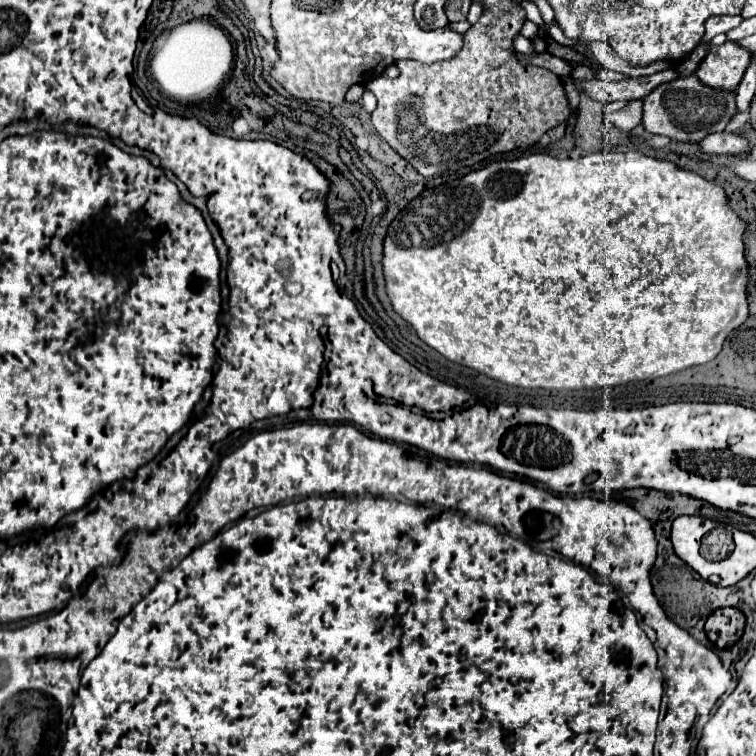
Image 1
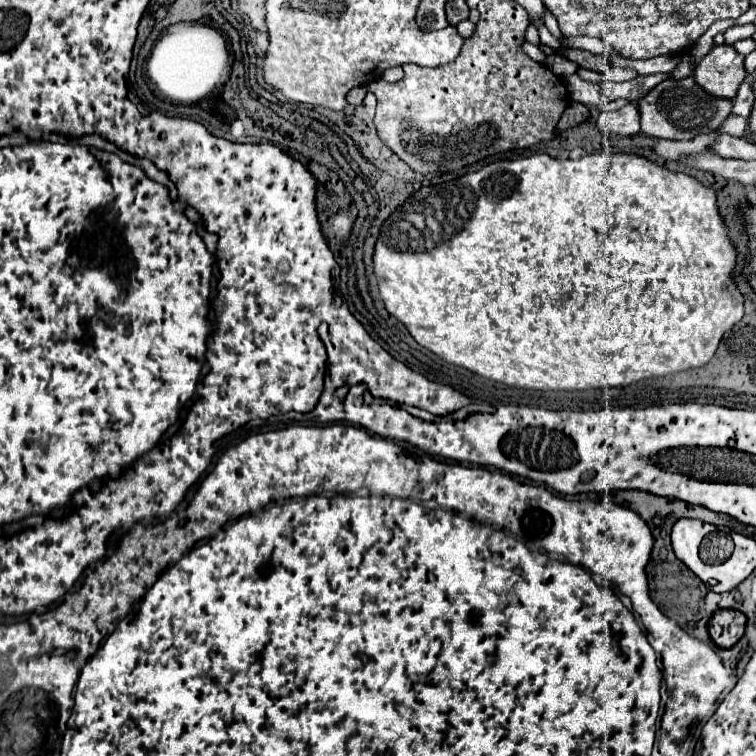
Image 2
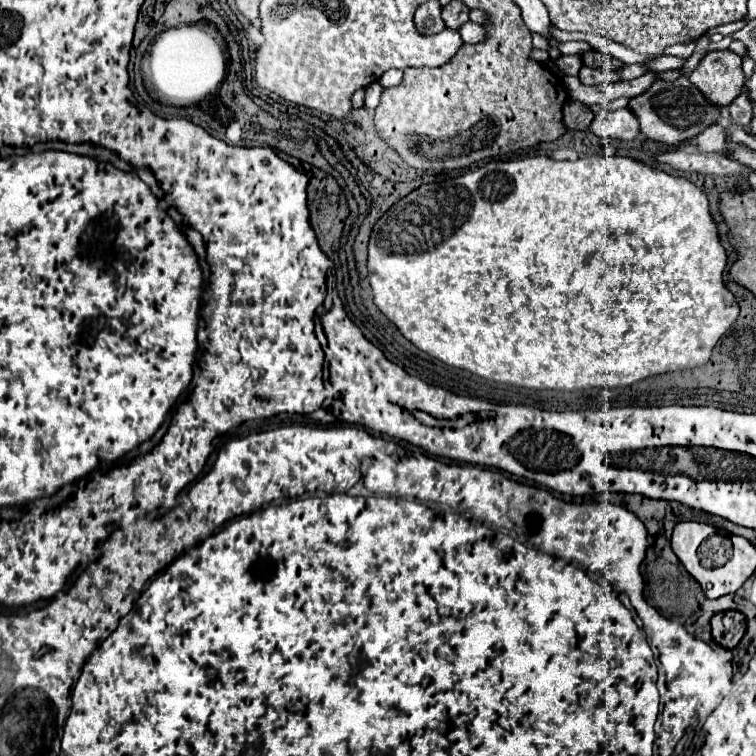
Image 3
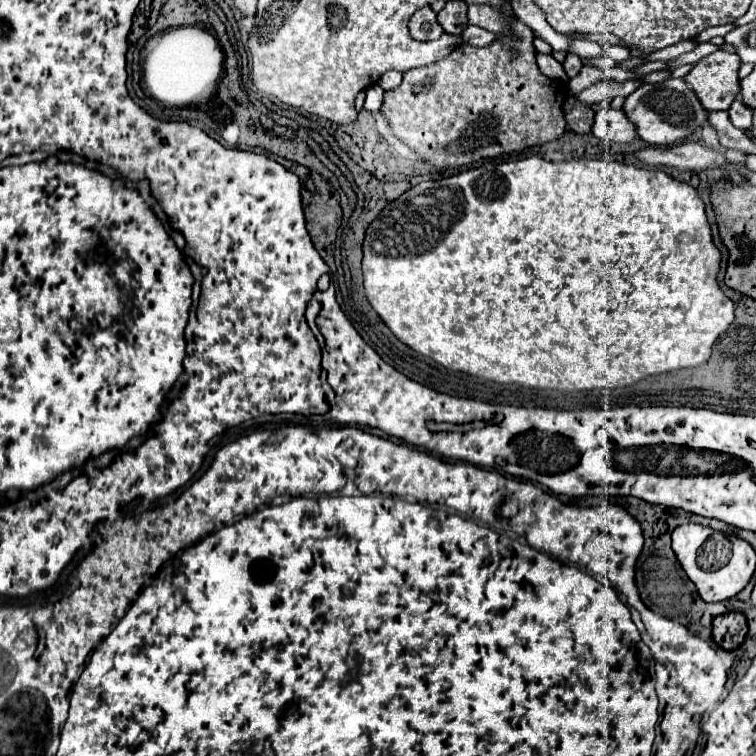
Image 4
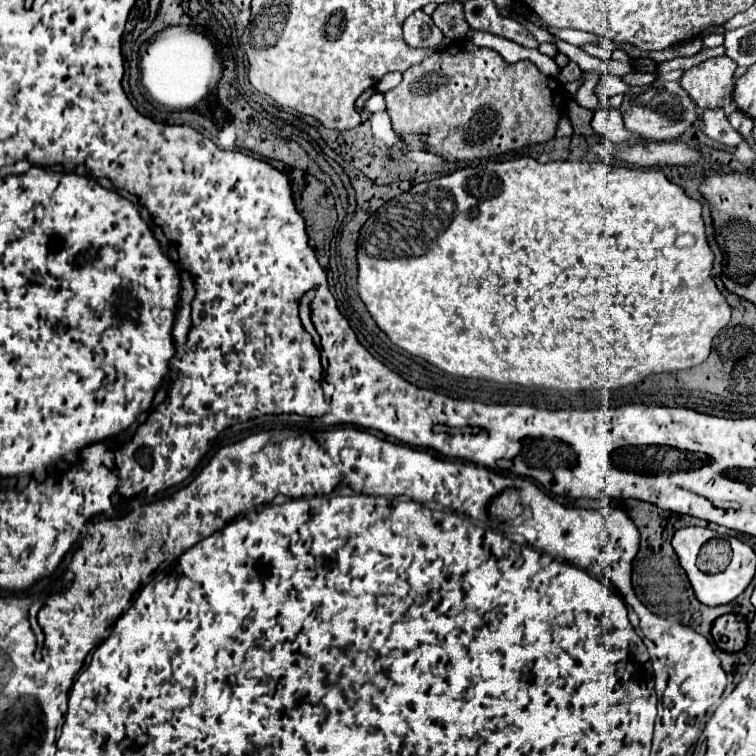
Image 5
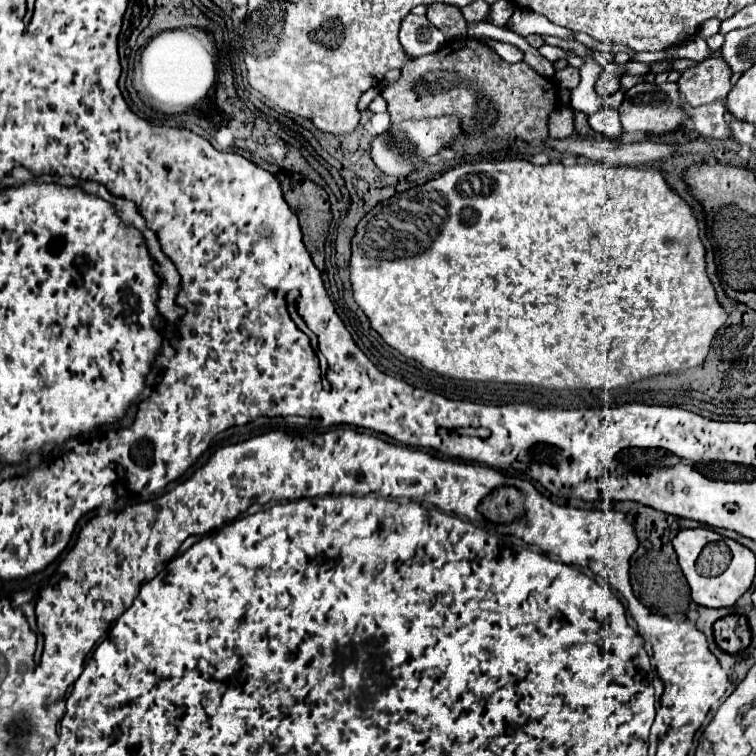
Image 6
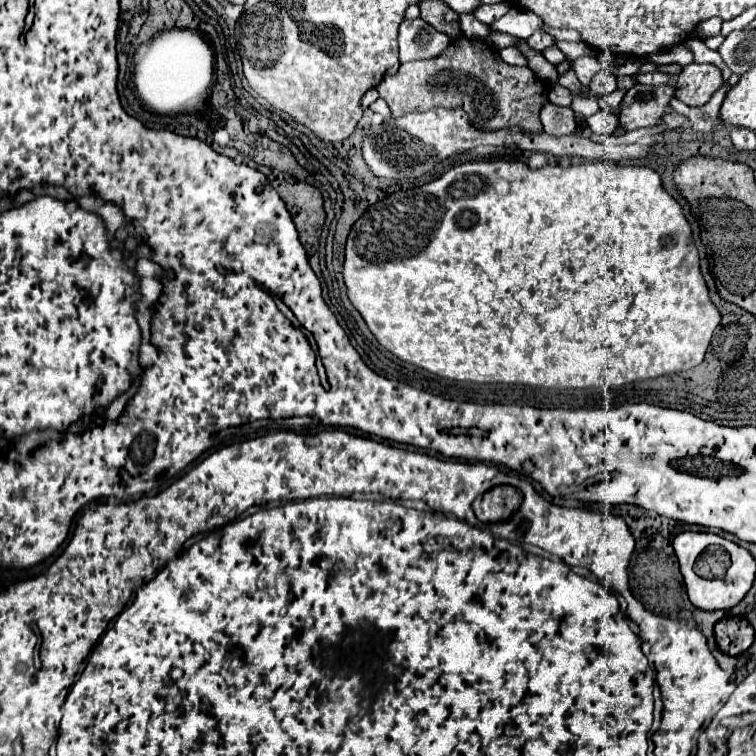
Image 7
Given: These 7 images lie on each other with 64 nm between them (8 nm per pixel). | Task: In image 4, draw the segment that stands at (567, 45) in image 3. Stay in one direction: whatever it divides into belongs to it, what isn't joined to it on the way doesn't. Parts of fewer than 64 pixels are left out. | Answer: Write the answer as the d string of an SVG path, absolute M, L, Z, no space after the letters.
M572 40L572 46L570 46L570 52L572 54L578 54L578 56L606 56L604 48L596 42L586 42L586 40Z

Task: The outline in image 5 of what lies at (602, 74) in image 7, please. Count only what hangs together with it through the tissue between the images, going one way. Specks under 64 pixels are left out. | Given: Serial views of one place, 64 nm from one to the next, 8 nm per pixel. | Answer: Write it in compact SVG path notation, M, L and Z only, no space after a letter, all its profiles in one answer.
M604 72L604 74L600 76L600 80L598 80L596 94L598 94L598 98L604 102L604 100L608 100L608 98L614 96L614 94L624 94L628 88L630 88L630 86L624 84L622 78L618 78L618 76L610 74L610 72Z

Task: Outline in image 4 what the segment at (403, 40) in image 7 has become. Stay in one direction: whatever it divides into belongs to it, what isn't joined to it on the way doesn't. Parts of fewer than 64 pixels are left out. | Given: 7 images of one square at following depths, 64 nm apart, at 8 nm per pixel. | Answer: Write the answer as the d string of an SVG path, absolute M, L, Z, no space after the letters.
M424 6L414 12L414 16L408 22L408 30L410 30L410 38L418 42L438 40L442 36L442 28L440 24L436 24L436 14L430 10L430 6Z

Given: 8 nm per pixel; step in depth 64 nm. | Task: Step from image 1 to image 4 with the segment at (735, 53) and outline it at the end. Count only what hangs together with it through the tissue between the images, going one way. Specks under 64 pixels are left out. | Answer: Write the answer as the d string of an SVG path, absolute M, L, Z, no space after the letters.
M714 52L702 58L684 76L704 110L728 110L738 96L740 58L734 52Z

